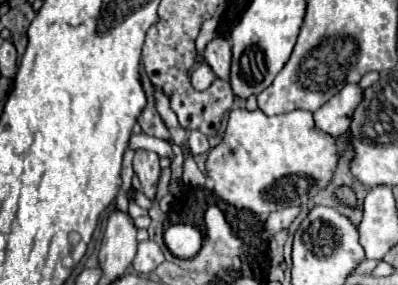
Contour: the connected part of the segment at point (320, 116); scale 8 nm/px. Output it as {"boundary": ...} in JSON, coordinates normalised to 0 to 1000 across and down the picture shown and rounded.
{"boundary":[[[869,295],[844,337],[834,337],[814,372],[789,393],[794,442],[834,484],[859,477],[874,456],[884,393],[905,358],[905,337],[910,309],[899,295]]]}

